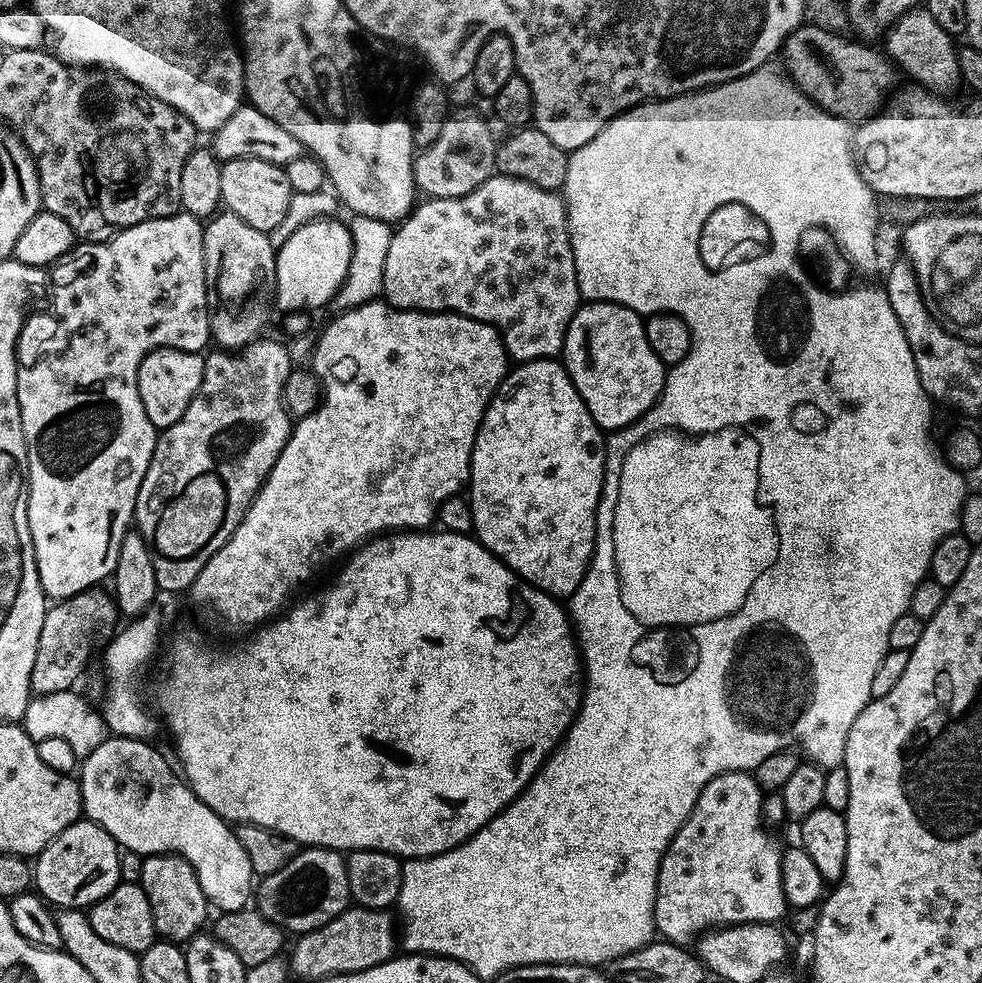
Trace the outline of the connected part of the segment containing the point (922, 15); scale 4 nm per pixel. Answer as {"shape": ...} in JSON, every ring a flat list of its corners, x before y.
{"shape":[[923,6,911,8,905,16,900,17,891,28,888,29,882,40,882,48,889,60,896,65,901,73,904,72,908,76,913,76,915,83,919,87,933,94,948,94,951,88,960,88,962,81,960,78,960,63,956,57,958,48,953,37,946,34,946,30,942,30,942,26,938,26,938,22,934,22,934,18,930,18,928,9]]}

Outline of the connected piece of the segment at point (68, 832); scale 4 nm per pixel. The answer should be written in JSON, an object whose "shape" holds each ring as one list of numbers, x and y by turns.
{"shape":[[81,818,74,821,41,850,34,860,34,888,49,905,57,909,87,910,121,883,120,853,116,839,101,824]]}

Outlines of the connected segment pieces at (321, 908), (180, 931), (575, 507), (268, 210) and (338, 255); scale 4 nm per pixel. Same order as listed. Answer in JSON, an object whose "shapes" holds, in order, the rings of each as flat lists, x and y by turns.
{"shapes":[[[301,847,282,870,274,870,274,874,255,885,255,907,289,933,303,934,326,926,350,904,344,861,345,857,335,848]],[[170,852,161,856,145,856,139,886,150,902,150,914,154,914,159,939,183,945,201,933,203,928,200,927,204,923,209,923,210,898,202,890,202,882,198,882,198,874,194,874,194,866,190,866,186,858,173,856]],[[559,359,526,360,517,363,505,376,498,390,492,395,492,401,484,412,480,429,472,451,472,475,470,477,470,503,474,518,474,535,484,547,491,550,511,572,521,576,527,584,541,588,549,596,570,598,584,581,588,565,592,562,592,552,596,548,596,511,600,505,600,496,604,492,604,454,606,451,605,433,596,425,586,402,578,394,568,369]],[[238,158,225,160,220,165,222,170,222,204,227,211,238,214,246,226,254,226,254,230,272,233,274,226,286,218,286,210,290,210,292,187,290,178,286,178,283,167,271,164,262,158]],[[320,217,304,223,277,249,276,295,277,311,309,311,329,305,346,278,350,266,353,242,349,227,335,217]]]}

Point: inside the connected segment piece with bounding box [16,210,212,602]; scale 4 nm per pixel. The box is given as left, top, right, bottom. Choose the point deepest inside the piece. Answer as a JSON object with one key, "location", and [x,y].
{"location":[89,442]}

